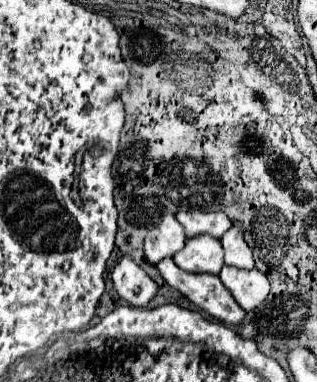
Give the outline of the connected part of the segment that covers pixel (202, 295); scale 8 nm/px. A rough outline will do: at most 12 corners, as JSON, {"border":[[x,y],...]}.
{"border":[[172,259],[156,267],[170,287],[226,325],[246,313],[220,277],[186,273]]}

